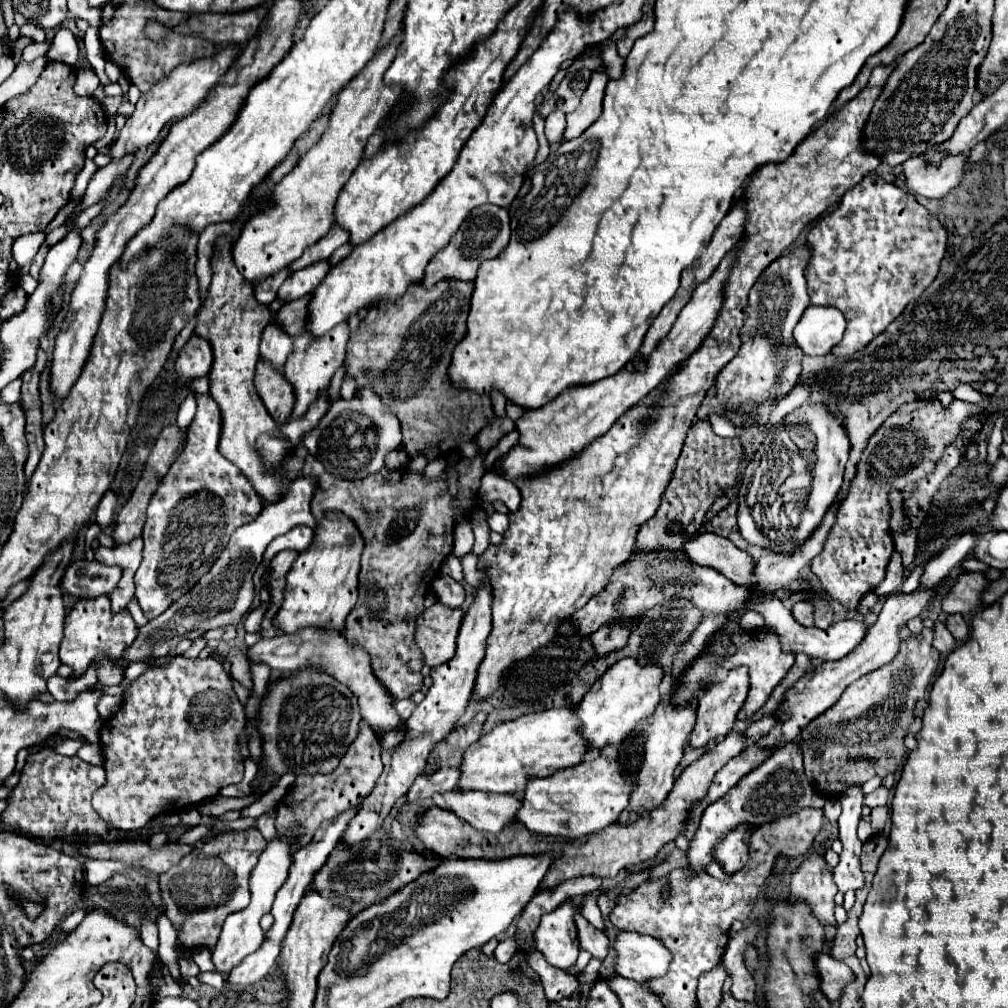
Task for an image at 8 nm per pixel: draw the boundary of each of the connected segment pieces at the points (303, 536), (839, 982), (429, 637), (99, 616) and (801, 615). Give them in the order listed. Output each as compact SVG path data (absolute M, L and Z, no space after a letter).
M296 526L292 528L290 532L274 538L266 552L264 552L264 564L268 566L272 556L276 556L280 550L286 550L286 548L292 548L292 550L298 550L298 552L304 552L306 548L310 548L312 544L312 538L314 538L314 530L308 528L308 526Z
M828 952L816 954L816 974L820 992L832 1002L840 998L842 988L852 980L852 972L848 970L848 966L834 960Z
M440 602L422 612L422 622L418 616L414 642L422 652L424 666L436 668L454 656L462 616L460 608L448 608Z
M98 596L96 600L80 600L72 608L72 612L66 616L64 640L60 644L60 660L62 660L62 664L68 664L72 668L70 678L76 680L86 672L86 668L98 654L120 656L124 652L124 648L128 648L132 644L132 640L136 638L136 632L138 632L138 628L128 610L124 610L120 614L110 612L108 596Z
M802 600L796 602L792 608L792 614L796 616L796 620L804 626L814 626L814 606L810 600Z

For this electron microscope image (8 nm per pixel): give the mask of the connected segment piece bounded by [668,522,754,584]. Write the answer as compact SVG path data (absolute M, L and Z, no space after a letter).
M674 522L668 532L672 536L684 536L682 552L696 566L714 568L734 584L752 584L752 558L736 548L728 538L714 532L686 536L682 526Z

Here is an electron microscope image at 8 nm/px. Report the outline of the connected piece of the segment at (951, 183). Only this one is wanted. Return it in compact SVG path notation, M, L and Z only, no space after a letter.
M938 148L916 156L916 160L906 160L900 170L906 176L906 190L910 194L920 194L926 198L944 198L950 190L958 188L964 180L968 168L968 154L942 154Z

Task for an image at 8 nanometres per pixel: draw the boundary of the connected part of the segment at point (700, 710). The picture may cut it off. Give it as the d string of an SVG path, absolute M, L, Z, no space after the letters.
M740 666L740 668L730 670L722 682L716 682L704 696L700 696L698 708L696 708L696 726L694 726L690 740L688 740L690 746L700 748L700 746L706 746L708 740L712 740L712 738L724 738L732 730L736 712L742 708L742 704L748 696L748 688L750 688L748 668Z

